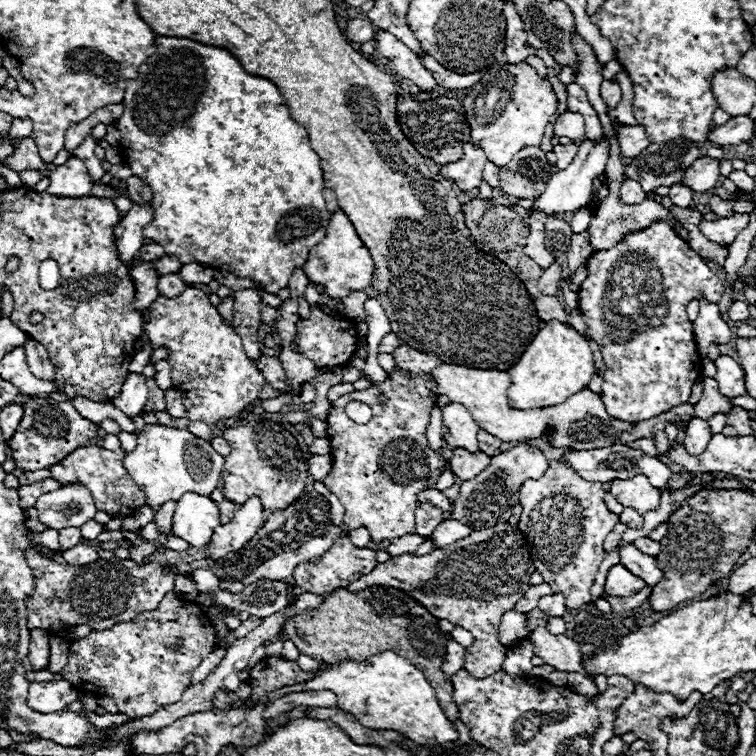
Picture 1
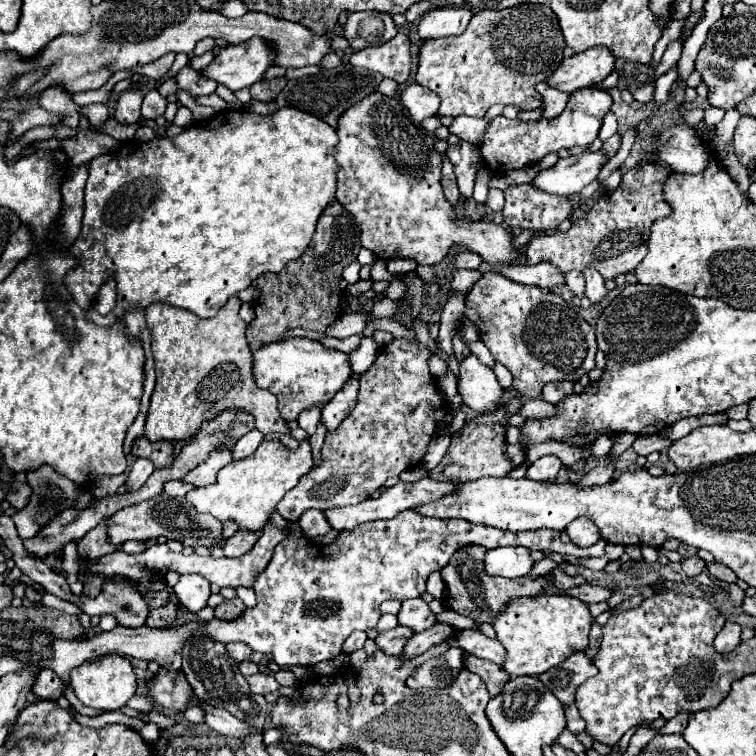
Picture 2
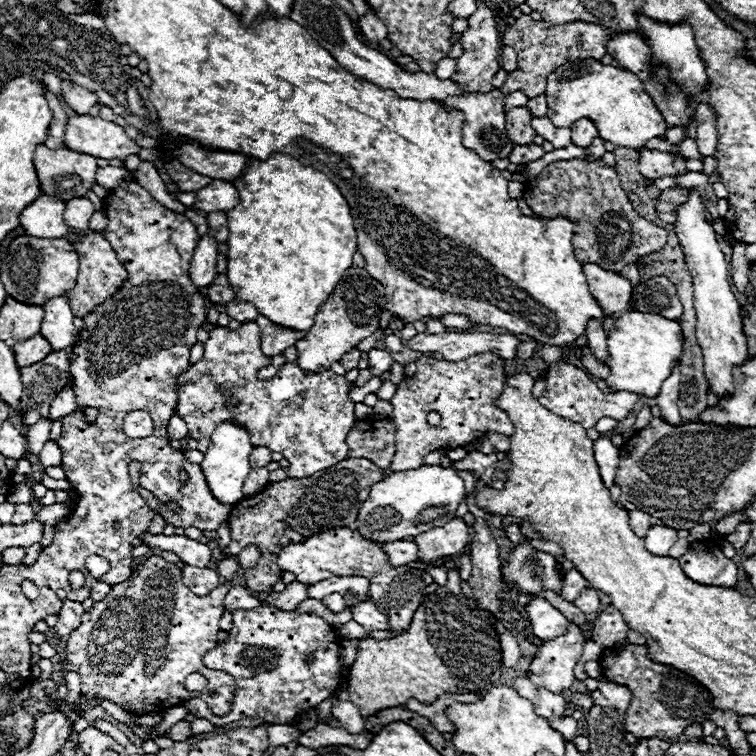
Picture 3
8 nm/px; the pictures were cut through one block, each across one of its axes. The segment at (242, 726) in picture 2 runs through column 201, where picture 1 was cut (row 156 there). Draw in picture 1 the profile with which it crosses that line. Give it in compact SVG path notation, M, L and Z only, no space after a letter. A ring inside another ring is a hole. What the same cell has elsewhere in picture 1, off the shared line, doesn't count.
M704 156L692 162L688 170L684 170L684 178L680 184L688 186L692 192L708 192L716 186L718 176L720 176L720 160Z

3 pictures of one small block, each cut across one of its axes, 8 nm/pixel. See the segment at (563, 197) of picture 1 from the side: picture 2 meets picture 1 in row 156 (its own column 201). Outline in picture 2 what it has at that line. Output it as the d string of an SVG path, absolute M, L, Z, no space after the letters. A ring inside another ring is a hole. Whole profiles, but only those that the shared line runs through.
M186 574L180 576L178 584L174 586L174 592L190 612L198 612L206 606L210 598L210 582L200 574Z

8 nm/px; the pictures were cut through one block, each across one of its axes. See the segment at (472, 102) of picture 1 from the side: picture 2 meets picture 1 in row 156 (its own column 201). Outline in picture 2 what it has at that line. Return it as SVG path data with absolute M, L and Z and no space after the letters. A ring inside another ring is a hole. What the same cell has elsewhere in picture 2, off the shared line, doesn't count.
M264 440L250 458L232 460L228 466L224 466L218 472L218 482L190 490L186 498L198 512L208 512L220 522L234 520L236 524L256 532L266 524L282 496L292 490L298 480L312 470L312 466L314 458L308 440L300 442L296 450L286 448L280 440Z

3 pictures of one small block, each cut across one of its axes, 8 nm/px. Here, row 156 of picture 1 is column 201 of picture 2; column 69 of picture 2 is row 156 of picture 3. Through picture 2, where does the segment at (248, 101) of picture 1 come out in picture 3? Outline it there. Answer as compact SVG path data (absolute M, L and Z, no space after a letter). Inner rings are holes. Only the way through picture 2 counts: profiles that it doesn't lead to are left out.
M274 154L268 160L248 158L248 168L234 182L240 192L240 206L228 210L228 282L236 298L254 304L262 316L278 326L308 332L314 326L314 316L322 302L338 286L344 270L352 266L356 252L356 228L350 206L338 186L312 166L302 166L286 154Z

